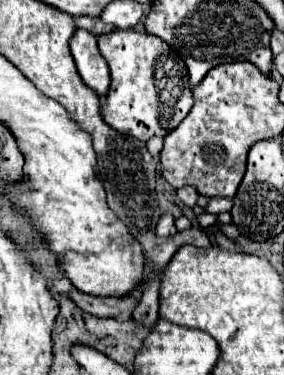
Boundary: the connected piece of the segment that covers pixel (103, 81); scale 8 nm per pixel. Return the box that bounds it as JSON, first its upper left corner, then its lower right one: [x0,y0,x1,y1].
[70,29,110,97]

